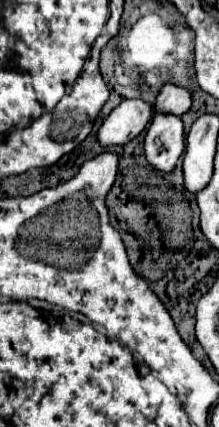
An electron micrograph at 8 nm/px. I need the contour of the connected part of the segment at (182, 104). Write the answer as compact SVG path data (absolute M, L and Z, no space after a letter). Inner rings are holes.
M165 84L161 88L161 94L157 96L155 110L173 112L173 114L181 116L189 108L191 108L191 92L187 88L177 86L177 84Z

